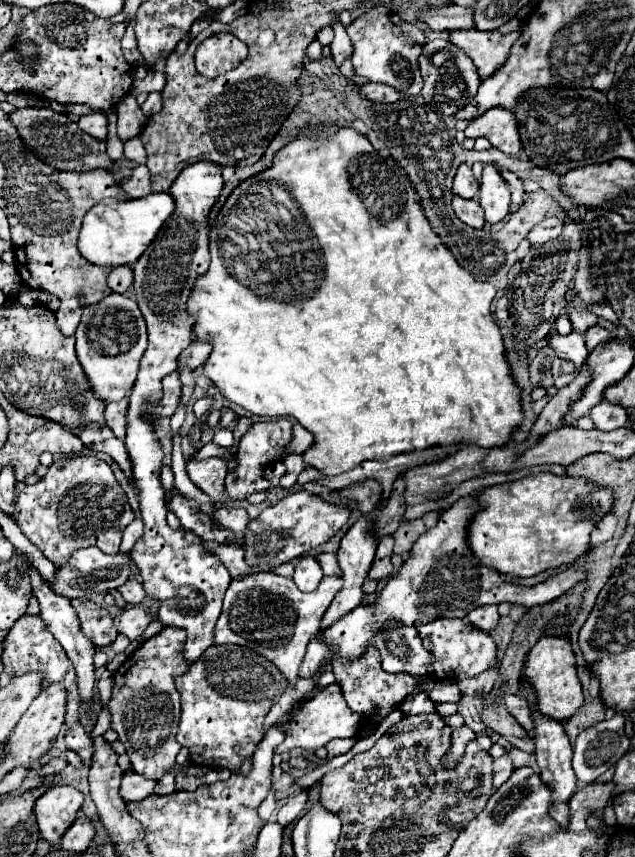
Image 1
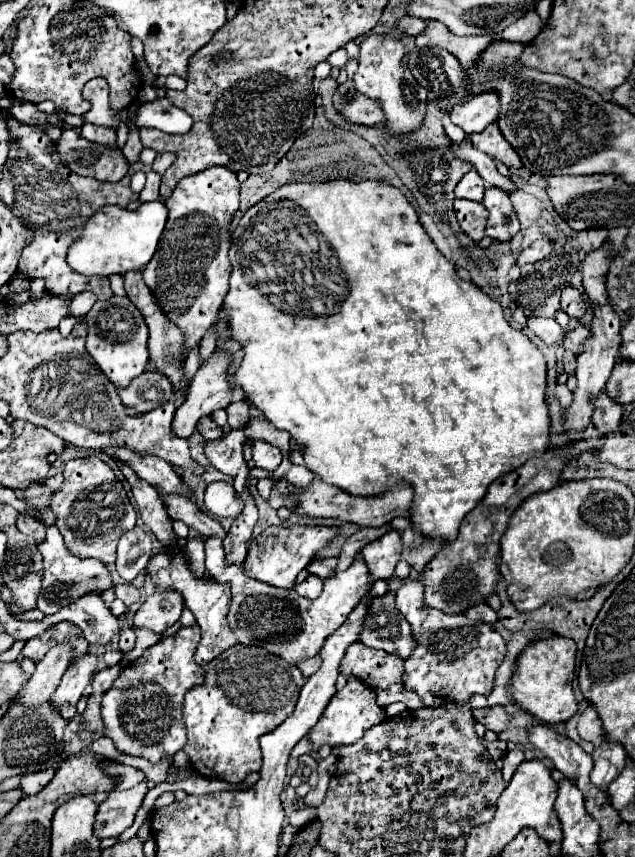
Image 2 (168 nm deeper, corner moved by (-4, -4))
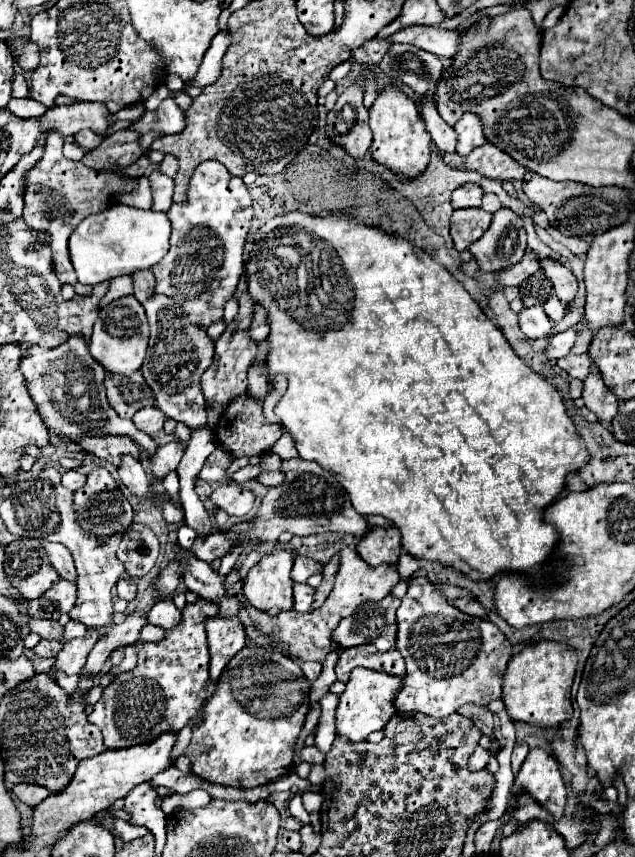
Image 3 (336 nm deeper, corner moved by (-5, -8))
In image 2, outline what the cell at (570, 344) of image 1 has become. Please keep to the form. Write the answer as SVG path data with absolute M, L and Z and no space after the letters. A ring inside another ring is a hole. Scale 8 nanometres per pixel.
M530 318L526 322L526 326L536 336L540 336L548 346L550 344L562 344L562 340L564 340L564 330L556 324L554 318Z

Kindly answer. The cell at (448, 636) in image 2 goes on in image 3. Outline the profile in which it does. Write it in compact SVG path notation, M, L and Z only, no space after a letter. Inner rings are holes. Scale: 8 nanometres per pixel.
M417 576L409 582L409 590L401 598L401 606L397 608L397 628L397 650L407 662L407 676L395 700L397 712L421 712L427 716L445 718L457 712L463 704L471 702L487 706L491 700L501 698L503 672L511 658L509 640L489 620L479 620L451 606L441 590L425 576Z

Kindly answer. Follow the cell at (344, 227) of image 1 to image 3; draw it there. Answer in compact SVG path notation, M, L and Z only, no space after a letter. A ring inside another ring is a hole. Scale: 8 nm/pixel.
M299 210L283 212L273 216L263 228L259 228L259 232L267 228L273 230L273 234L255 240L253 250L249 252L249 262L245 264L245 282L247 294L257 306L267 310L271 332L267 336L269 352L265 358L265 370L269 380L279 374L287 376L289 386L279 398L275 414L283 428L293 436L299 456L303 460L313 460L331 472L347 490L351 504L359 514L381 514L393 520L401 532L403 550L411 556L439 560L475 580L491 580L503 570L527 572L541 578L543 564L557 544L557 530L543 522L541 512L563 492L565 474L579 470L589 458L585 442L575 432L557 388L517 356L501 328L479 308L463 284L455 280L445 266L437 264L431 254L417 248L407 238L389 234L379 226L369 226L347 212L335 212L329 216L313 216Z

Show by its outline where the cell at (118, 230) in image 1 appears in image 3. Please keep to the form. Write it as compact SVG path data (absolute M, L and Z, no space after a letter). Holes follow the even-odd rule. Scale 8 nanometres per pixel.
M113 204L111 208L87 216L75 228L69 238L71 262L81 284L95 286L115 276L133 274L135 270L153 268L169 250L171 222L165 212L129 208L125 204Z

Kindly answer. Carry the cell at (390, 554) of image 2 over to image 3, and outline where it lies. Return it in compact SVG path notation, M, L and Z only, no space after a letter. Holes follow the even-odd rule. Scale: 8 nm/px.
M377 528L357 542L357 552L371 566L395 566L401 554L401 534L397 528Z

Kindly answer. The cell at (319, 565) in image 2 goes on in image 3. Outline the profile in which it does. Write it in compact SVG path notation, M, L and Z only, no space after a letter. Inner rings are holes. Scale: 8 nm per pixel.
M297 556L295 558L295 564L293 564L293 572L291 572L291 578L295 582L307 582L309 576L321 572L321 564L317 560L311 560L311 558L305 558L305 556Z

